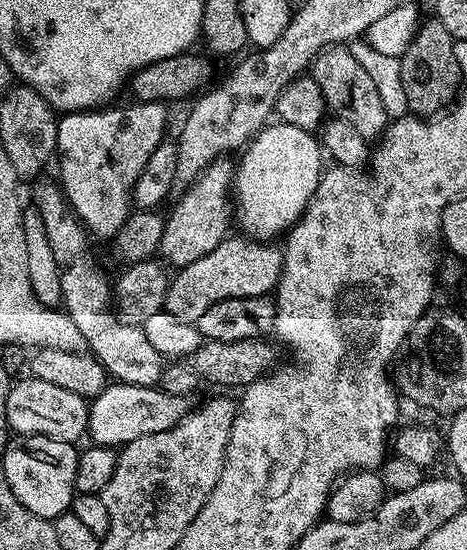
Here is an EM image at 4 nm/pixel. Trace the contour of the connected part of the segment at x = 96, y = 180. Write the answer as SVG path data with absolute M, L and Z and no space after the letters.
M138 101L129 103L126 109L113 108L102 107L64 114L57 123L55 152L56 160L61 160L60 190L64 193L72 214L93 237L95 235L105 239L112 239L129 218L133 188L143 167L147 167L147 159L151 159L153 152L166 140L165 120L169 117L165 110L168 108L160 101Z

